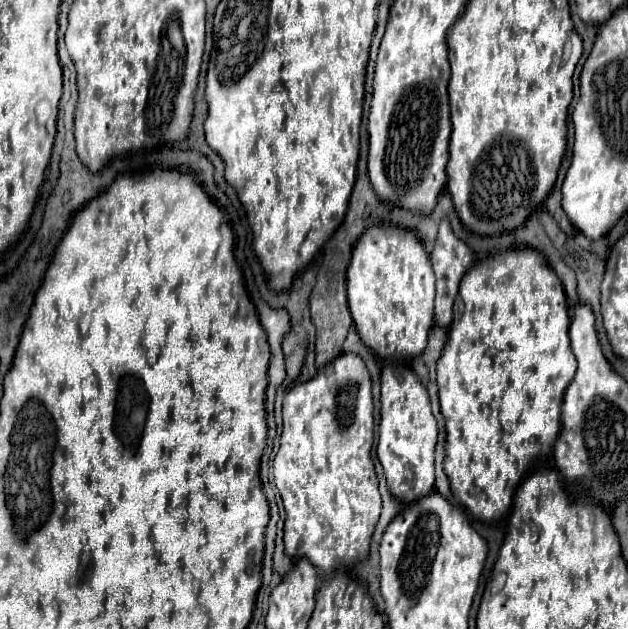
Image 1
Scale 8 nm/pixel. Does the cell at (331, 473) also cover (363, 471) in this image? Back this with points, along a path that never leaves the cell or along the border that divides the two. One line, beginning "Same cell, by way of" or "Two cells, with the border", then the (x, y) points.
Same cell, by way of (347, 469)

